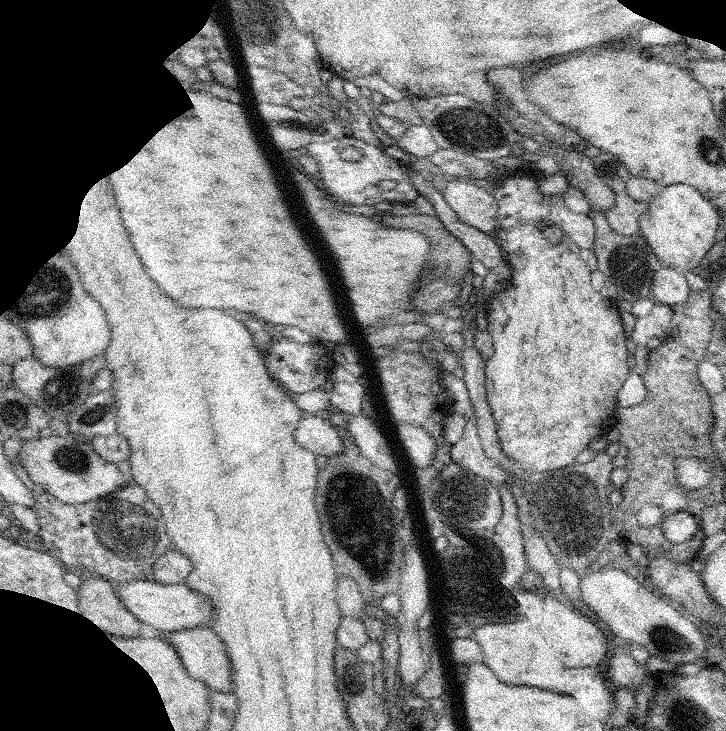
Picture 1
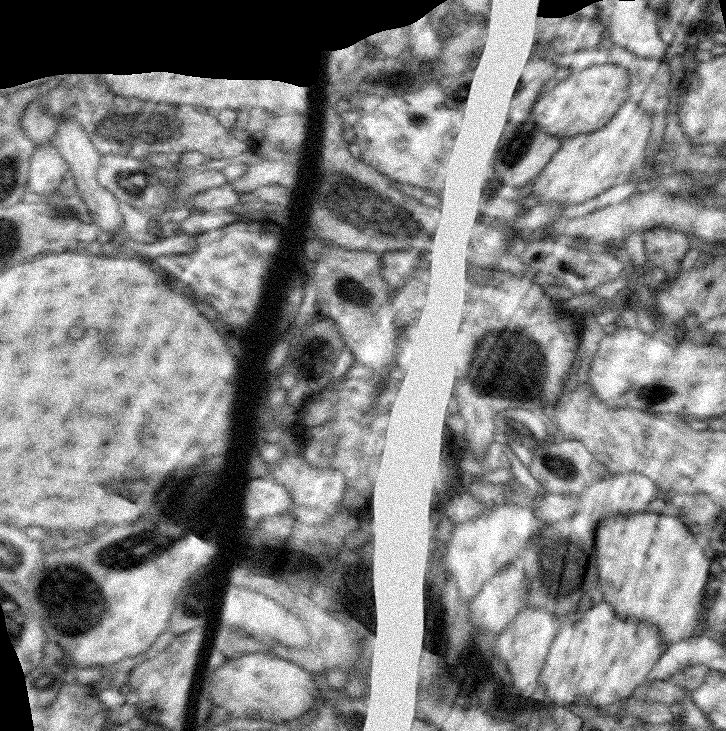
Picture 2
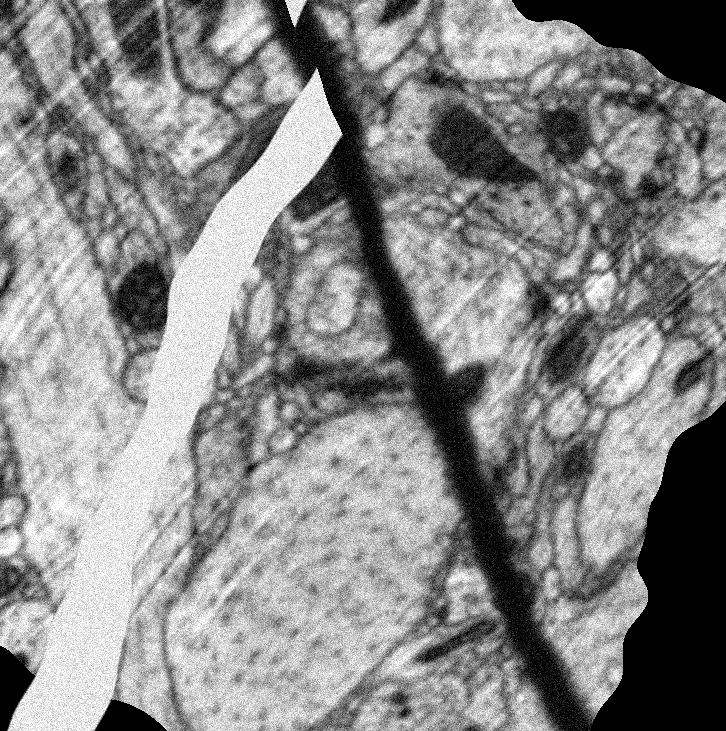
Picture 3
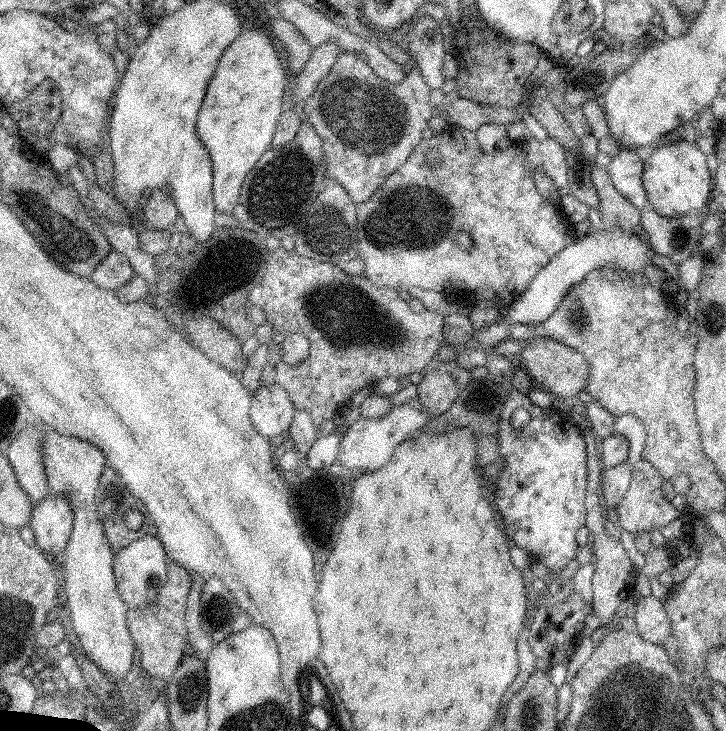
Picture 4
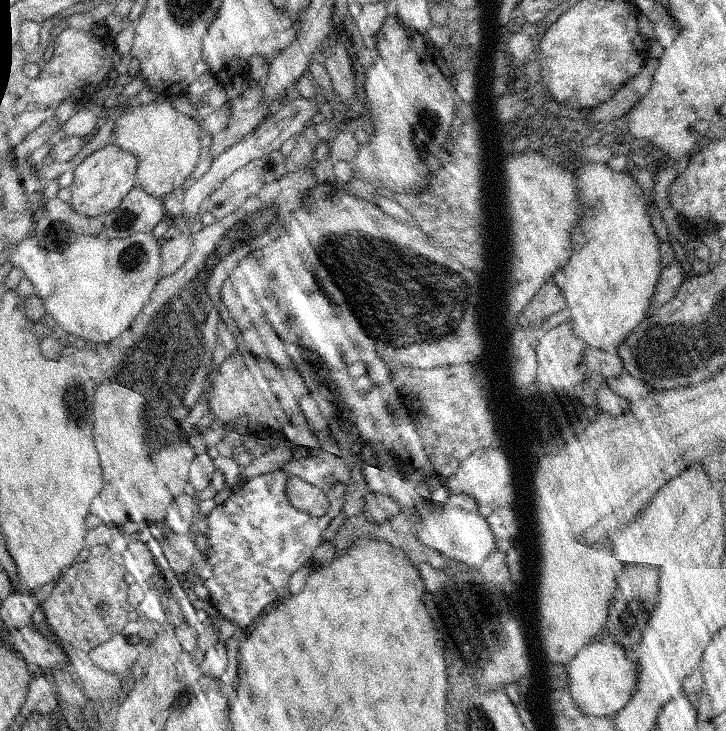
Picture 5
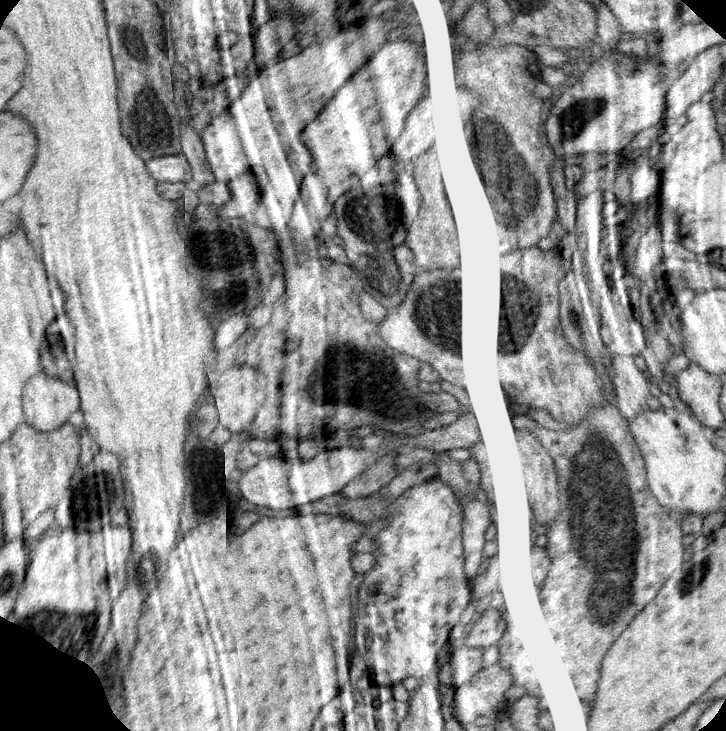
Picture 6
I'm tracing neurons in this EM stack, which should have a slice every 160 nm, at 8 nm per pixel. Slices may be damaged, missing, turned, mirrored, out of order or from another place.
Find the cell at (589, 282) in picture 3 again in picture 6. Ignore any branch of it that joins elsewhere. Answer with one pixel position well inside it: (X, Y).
(697, 390)

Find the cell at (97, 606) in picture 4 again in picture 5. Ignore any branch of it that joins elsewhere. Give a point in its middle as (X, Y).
(682, 538)

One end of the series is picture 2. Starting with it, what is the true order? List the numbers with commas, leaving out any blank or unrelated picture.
2, 5, 6, 4, 1, 3

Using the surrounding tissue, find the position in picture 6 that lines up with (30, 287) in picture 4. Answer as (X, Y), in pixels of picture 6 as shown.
(99, 141)

